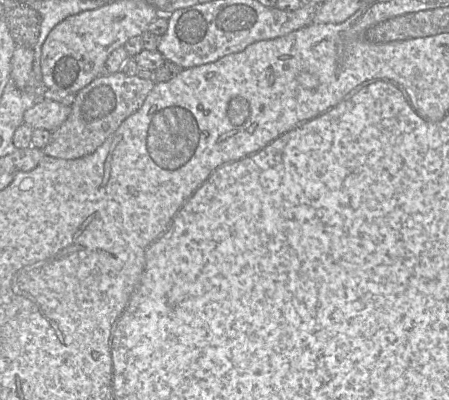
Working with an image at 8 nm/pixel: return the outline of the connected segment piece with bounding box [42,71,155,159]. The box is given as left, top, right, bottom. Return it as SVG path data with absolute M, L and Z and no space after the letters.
M122 72L99 75L76 93L67 119L51 133L50 142L42 148L51 158L77 159L93 153L112 135L120 124L144 103L155 82Z

